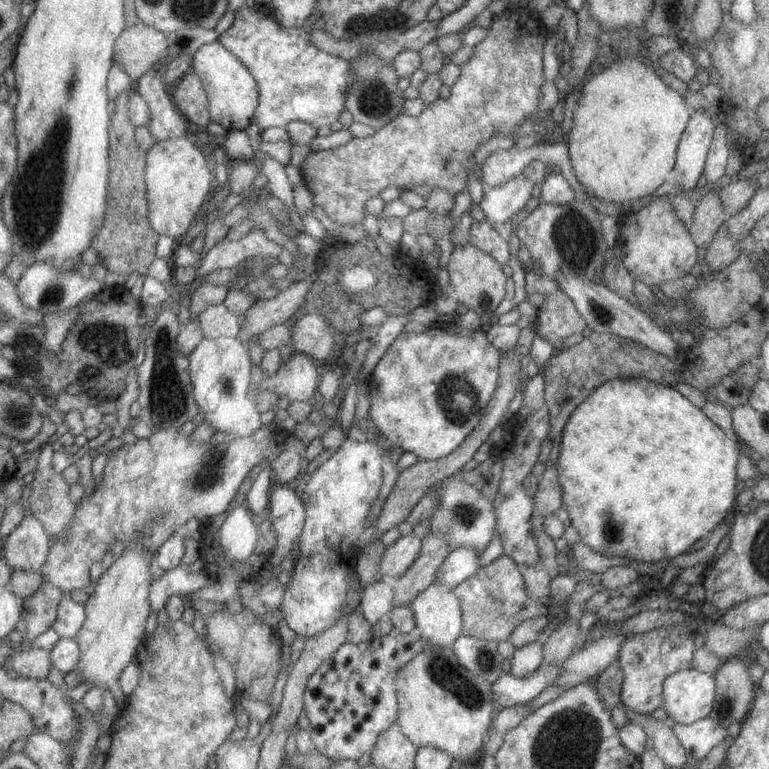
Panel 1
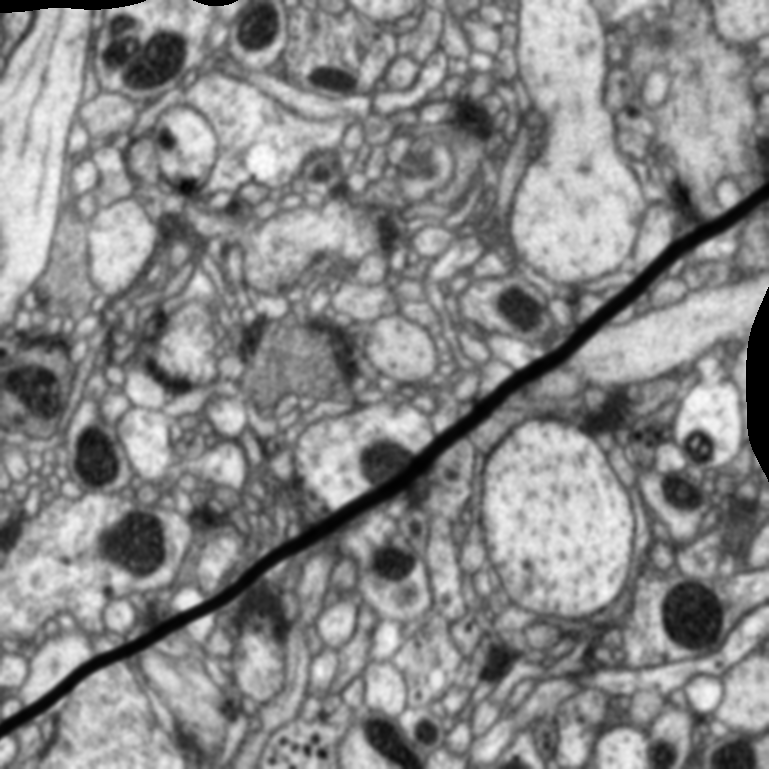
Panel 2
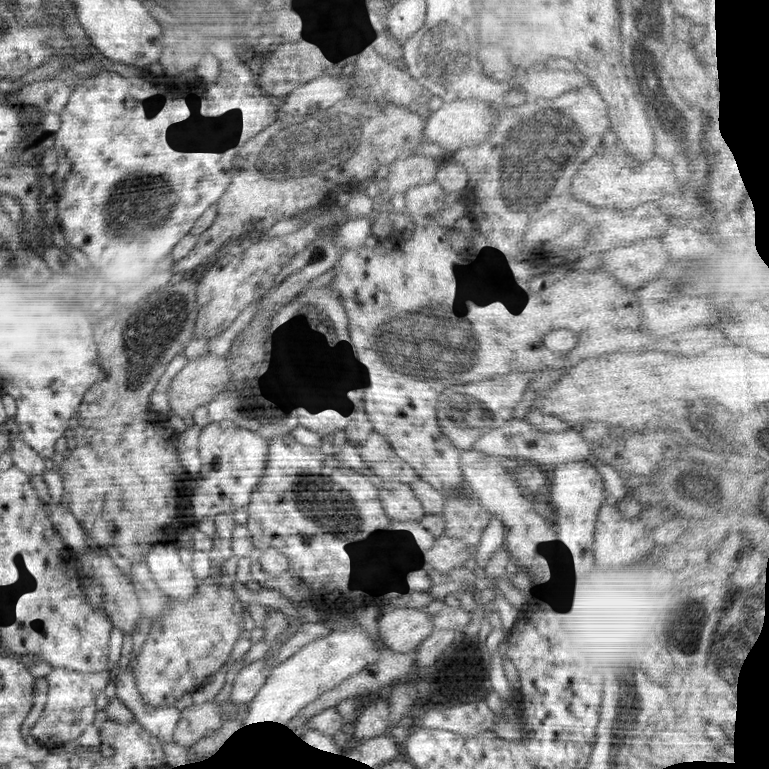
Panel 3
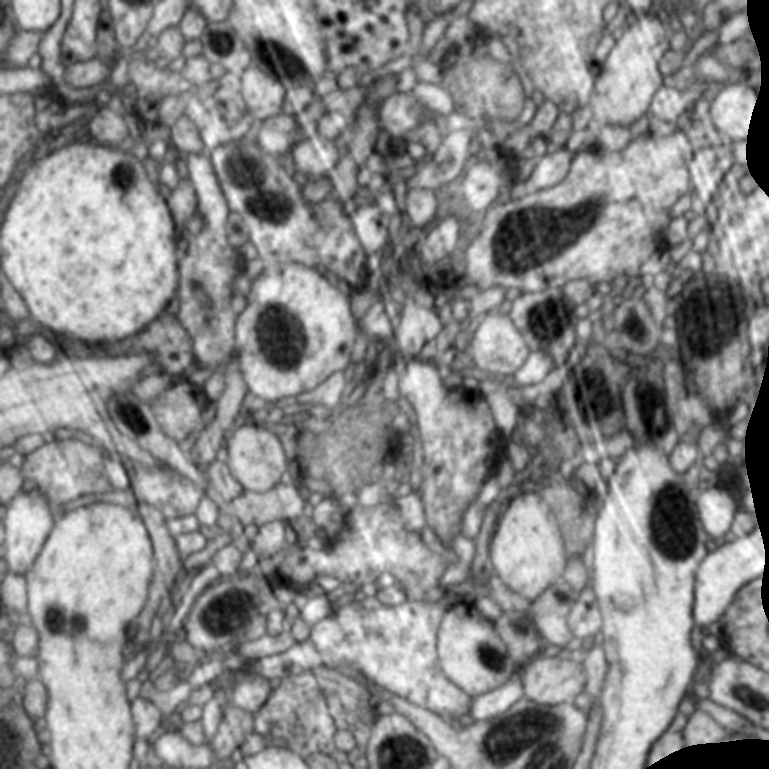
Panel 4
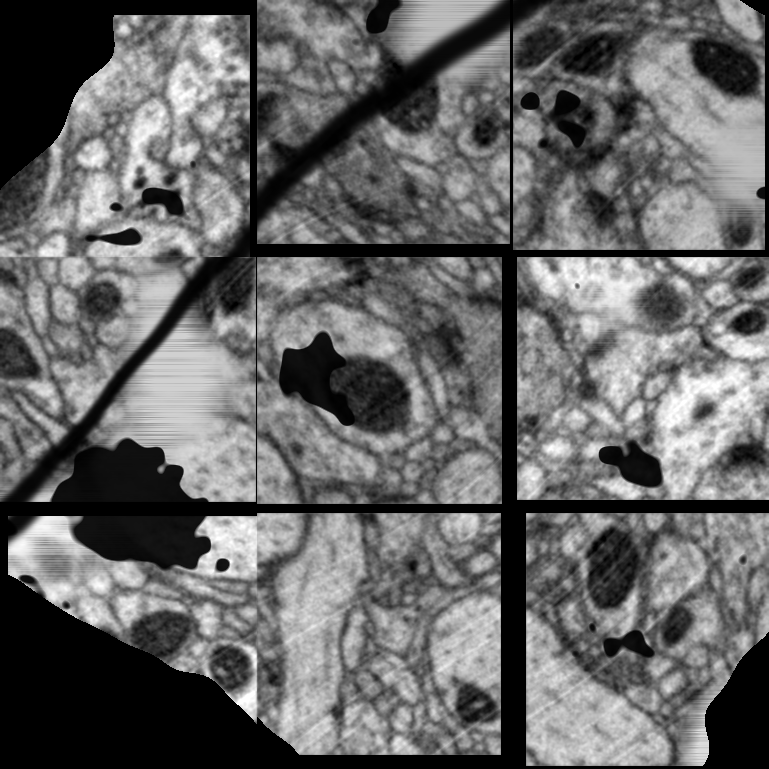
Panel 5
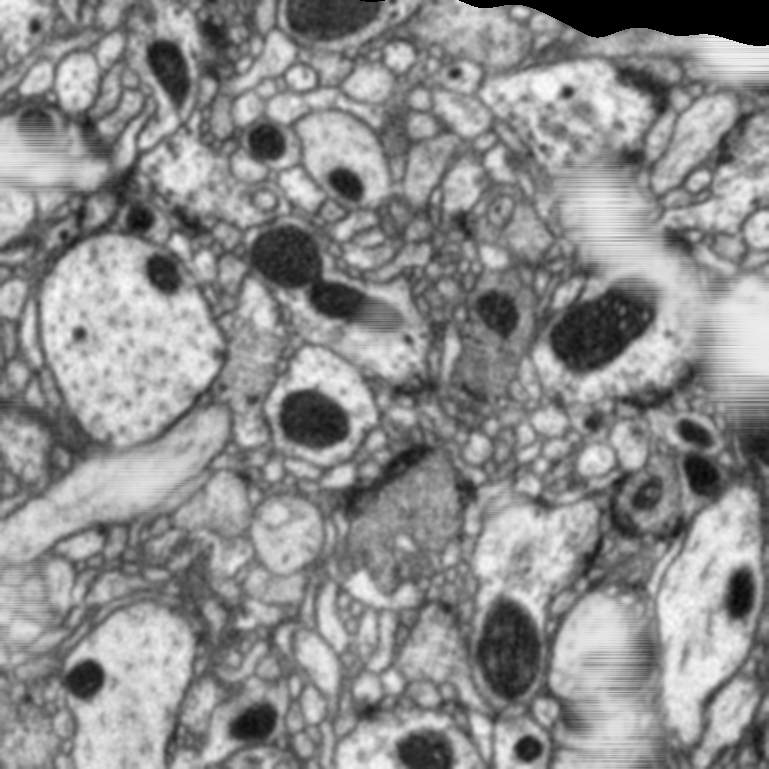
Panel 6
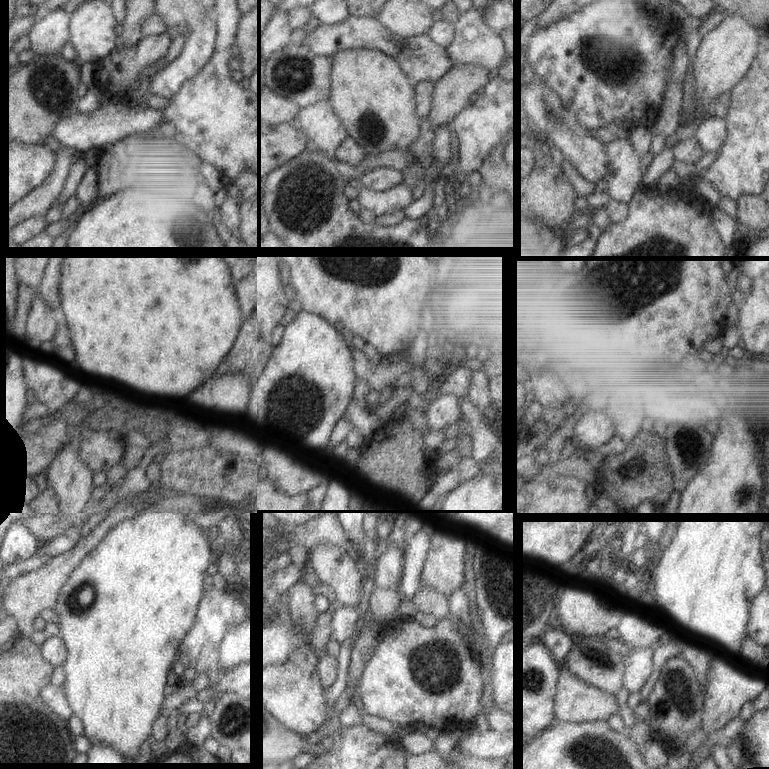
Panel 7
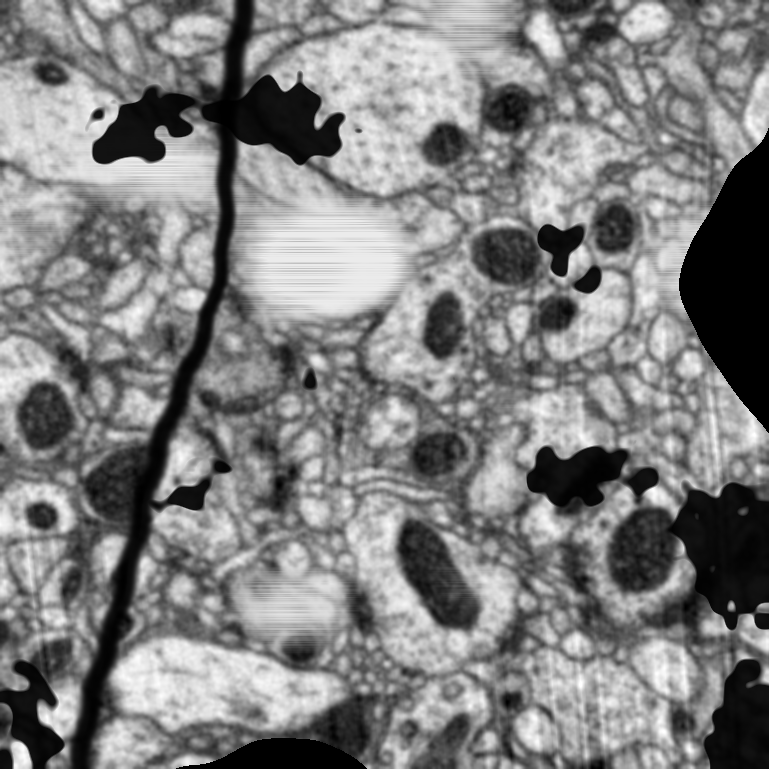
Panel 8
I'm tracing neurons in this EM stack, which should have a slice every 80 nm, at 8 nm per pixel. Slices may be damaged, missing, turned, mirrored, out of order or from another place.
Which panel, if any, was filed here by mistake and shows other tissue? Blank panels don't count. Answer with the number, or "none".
3

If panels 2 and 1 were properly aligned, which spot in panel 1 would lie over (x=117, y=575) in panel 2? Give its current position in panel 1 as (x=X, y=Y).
(x=176, y=509)

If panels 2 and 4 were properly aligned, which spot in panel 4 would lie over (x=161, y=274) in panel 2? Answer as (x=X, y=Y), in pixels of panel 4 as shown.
(x=481, y=511)

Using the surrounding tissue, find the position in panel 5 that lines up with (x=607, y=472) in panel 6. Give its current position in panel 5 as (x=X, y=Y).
(x=535, y=153)

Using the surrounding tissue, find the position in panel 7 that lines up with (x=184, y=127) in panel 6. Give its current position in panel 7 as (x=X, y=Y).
(x=204, y=70)

